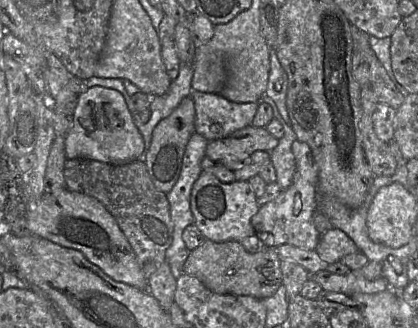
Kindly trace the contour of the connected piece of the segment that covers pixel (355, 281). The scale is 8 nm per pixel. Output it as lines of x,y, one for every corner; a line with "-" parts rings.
327,270
310,275
310,279
317,282
323,290
343,293
352,296
356,293
374,294
387,290
387,280
380,276
375,280
367,280
360,270
350,270
347,274
338,275

